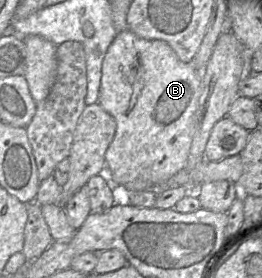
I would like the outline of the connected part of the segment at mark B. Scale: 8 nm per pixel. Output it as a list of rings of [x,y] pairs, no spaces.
[[[128,28],[117,32],[102,61],[97,101],[116,122],[114,138],[105,153],[105,173],[113,185],[125,185],[135,180],[164,184],[186,166],[200,124],[202,93],[201,72],[191,63],[179,60],[165,41],[140,38]]]

